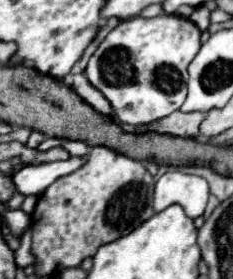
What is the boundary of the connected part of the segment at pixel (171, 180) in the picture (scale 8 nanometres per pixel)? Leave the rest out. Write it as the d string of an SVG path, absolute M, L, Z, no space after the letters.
M169 171L155 183L155 209L163 211L165 207L179 203L185 213L195 219L203 215L209 197L207 181L195 175L185 175L179 171Z

